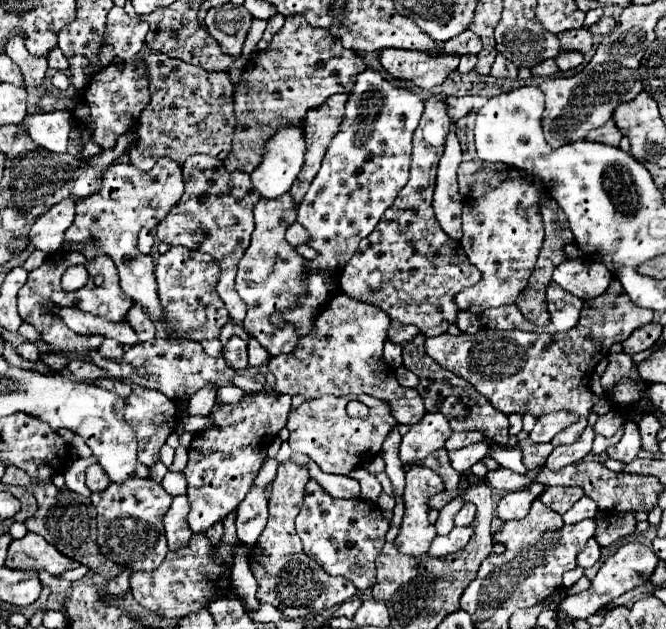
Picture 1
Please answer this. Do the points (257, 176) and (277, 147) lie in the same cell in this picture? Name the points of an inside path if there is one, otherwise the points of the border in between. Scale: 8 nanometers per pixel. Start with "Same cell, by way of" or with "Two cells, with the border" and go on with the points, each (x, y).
Same cell, by way of (273, 164)

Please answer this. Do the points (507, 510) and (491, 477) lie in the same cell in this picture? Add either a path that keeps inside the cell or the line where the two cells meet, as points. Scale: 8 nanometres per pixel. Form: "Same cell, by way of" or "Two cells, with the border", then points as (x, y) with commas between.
Two cells, with the border (504, 493), (515, 492), (516, 490), (523, 490), (524, 488), (527, 488), (531, 484), (531, 482)

